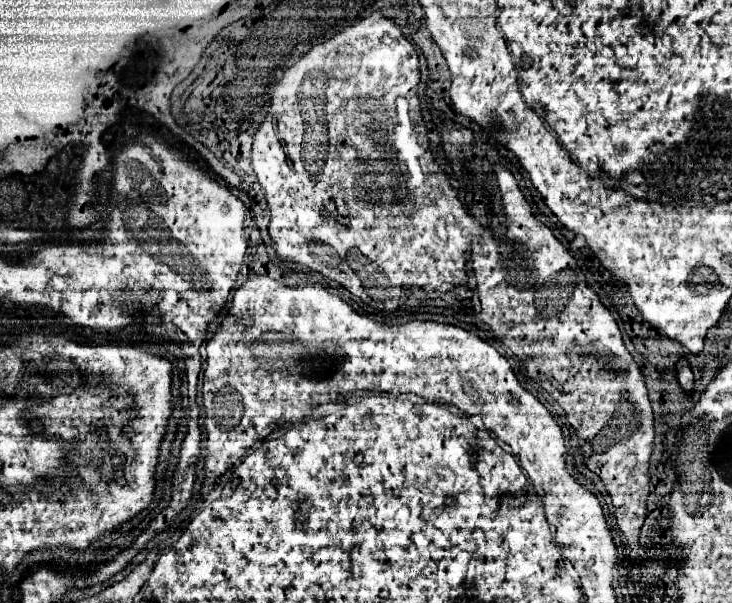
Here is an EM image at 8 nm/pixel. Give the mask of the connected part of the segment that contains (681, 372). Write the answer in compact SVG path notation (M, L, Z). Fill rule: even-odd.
M681 358L681 360L677 362L675 370L677 370L677 380L679 380L681 388L683 388L687 394L691 394L691 390L693 390L693 372L691 372L691 368L687 366L685 358Z

